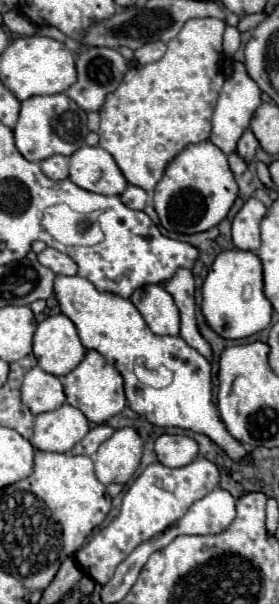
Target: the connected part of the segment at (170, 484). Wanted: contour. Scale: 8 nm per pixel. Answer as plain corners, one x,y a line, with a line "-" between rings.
194,459
180,469
170,469
162,463
148,465
126,491
118,517
106,529
98,531
94,539
76,553
78,565
100,585
108,583
118,563
122,563
140,543
148,541
150,537
162,533
166,527
182,519
198,499
218,487
218,479
218,467
208,459

